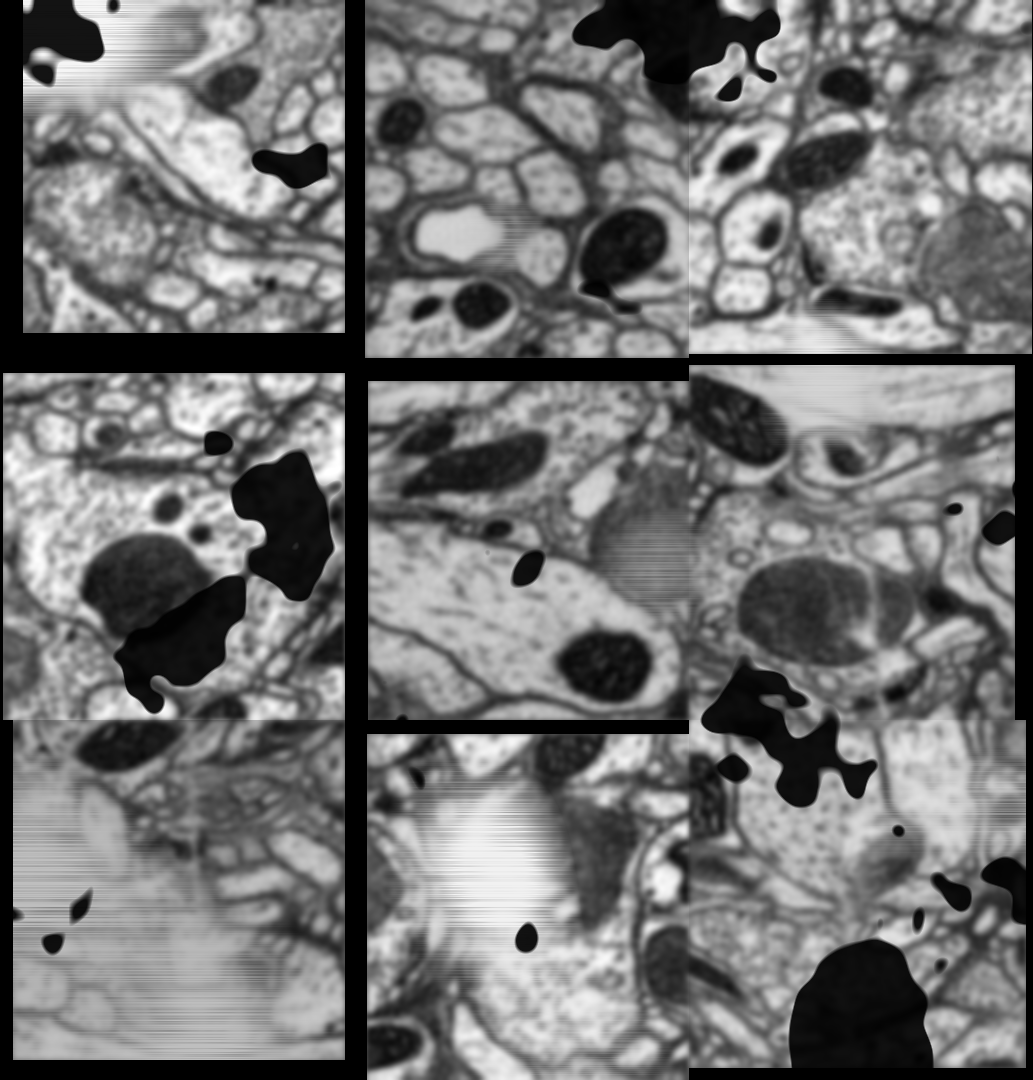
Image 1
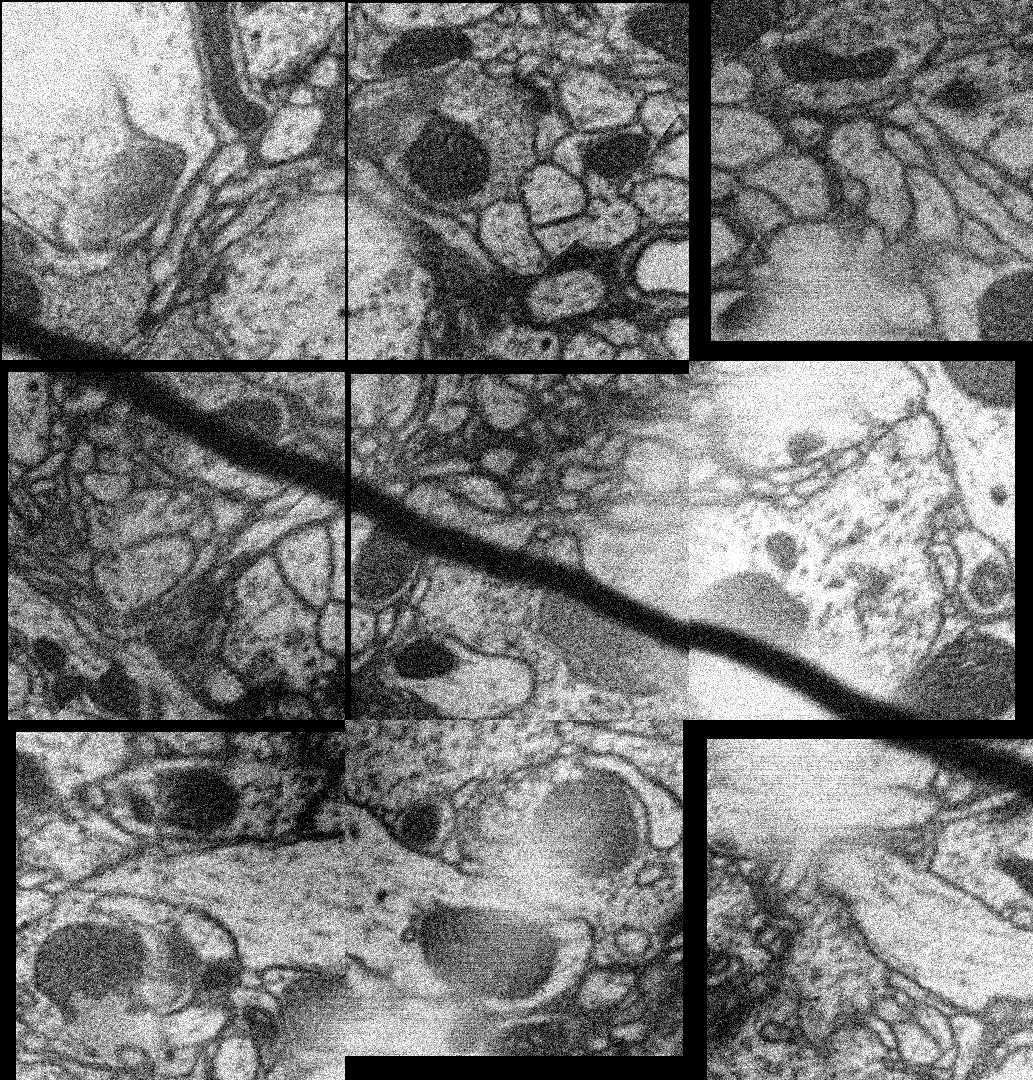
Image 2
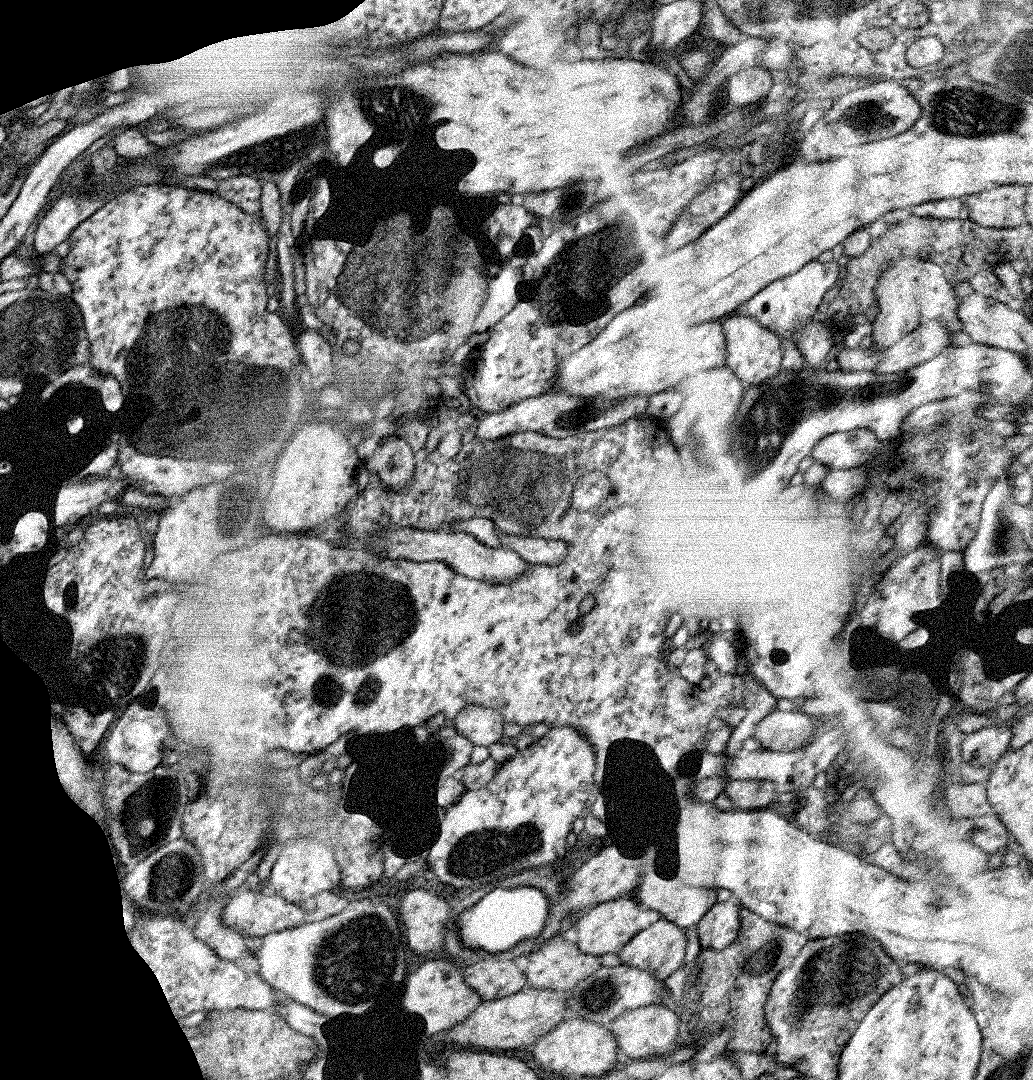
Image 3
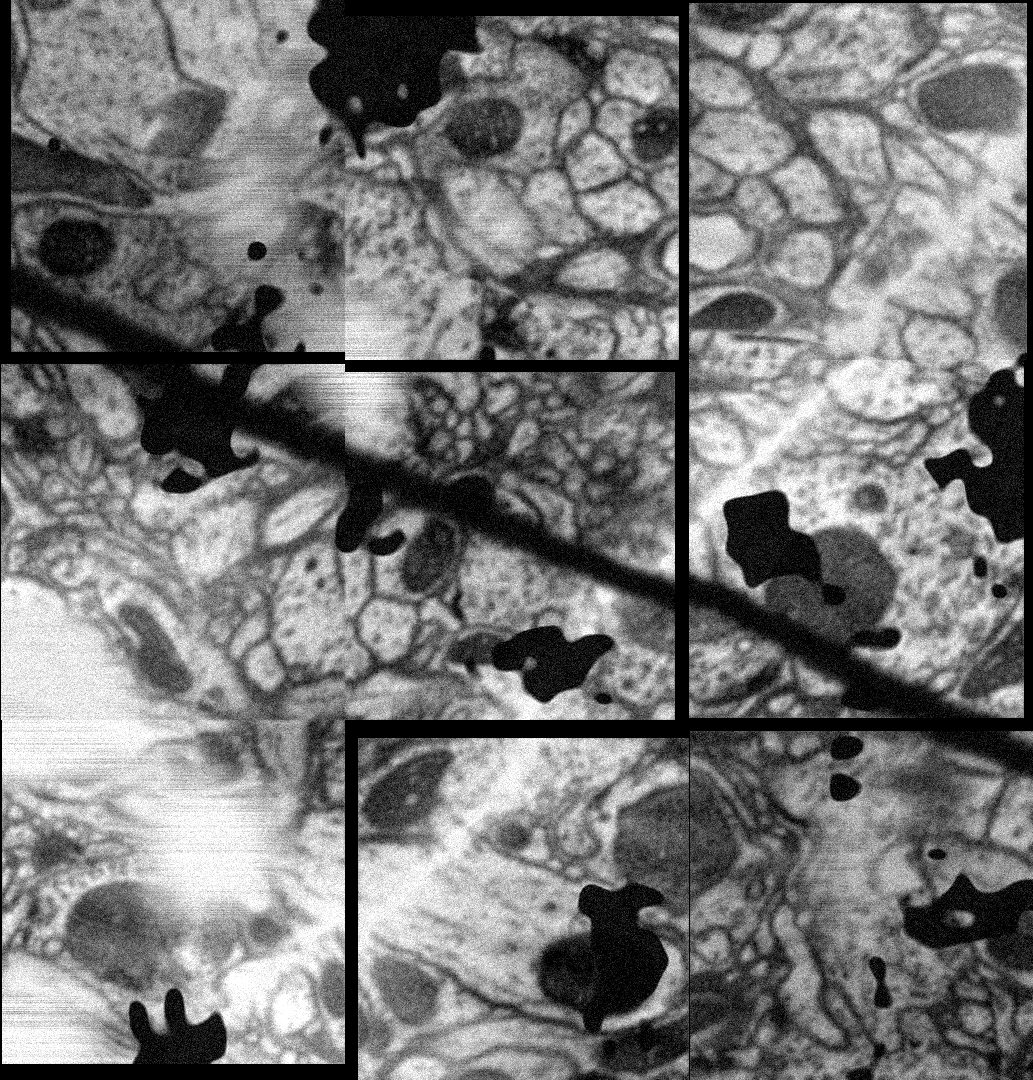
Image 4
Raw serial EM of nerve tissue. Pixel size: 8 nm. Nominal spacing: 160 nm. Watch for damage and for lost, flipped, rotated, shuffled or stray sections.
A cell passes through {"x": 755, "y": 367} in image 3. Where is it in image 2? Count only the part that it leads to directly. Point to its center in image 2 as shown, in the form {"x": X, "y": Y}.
{"x": 306, "y": 557}

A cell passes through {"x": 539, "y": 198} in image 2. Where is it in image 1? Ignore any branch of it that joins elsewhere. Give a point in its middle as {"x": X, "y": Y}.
{"x": 336, "y": 121}

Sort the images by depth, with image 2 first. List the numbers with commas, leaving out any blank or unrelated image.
2, 4, 1, 3

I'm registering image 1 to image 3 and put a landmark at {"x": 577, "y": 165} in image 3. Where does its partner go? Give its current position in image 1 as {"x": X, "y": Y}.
{"x": 477, "y": 566}

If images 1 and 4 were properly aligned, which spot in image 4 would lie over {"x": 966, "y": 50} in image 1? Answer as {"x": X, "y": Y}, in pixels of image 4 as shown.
{"x": 604, "y": 451}

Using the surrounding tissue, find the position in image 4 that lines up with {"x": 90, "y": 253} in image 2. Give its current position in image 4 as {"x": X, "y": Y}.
{"x": 186, "y": 197}

